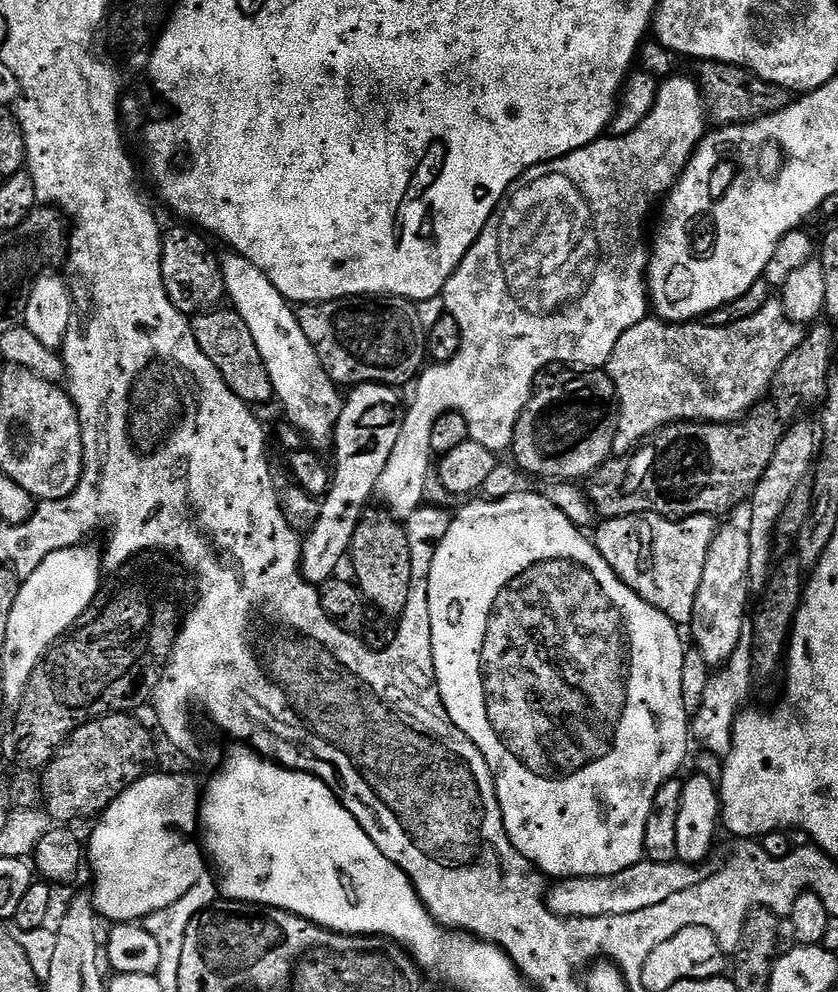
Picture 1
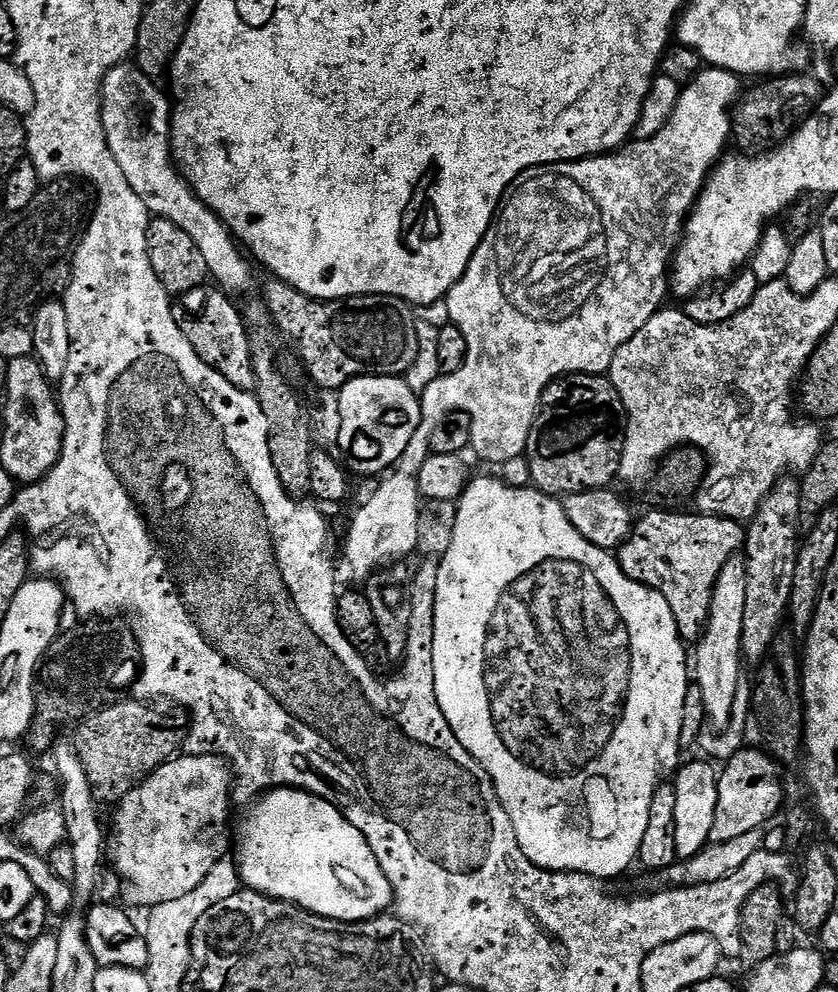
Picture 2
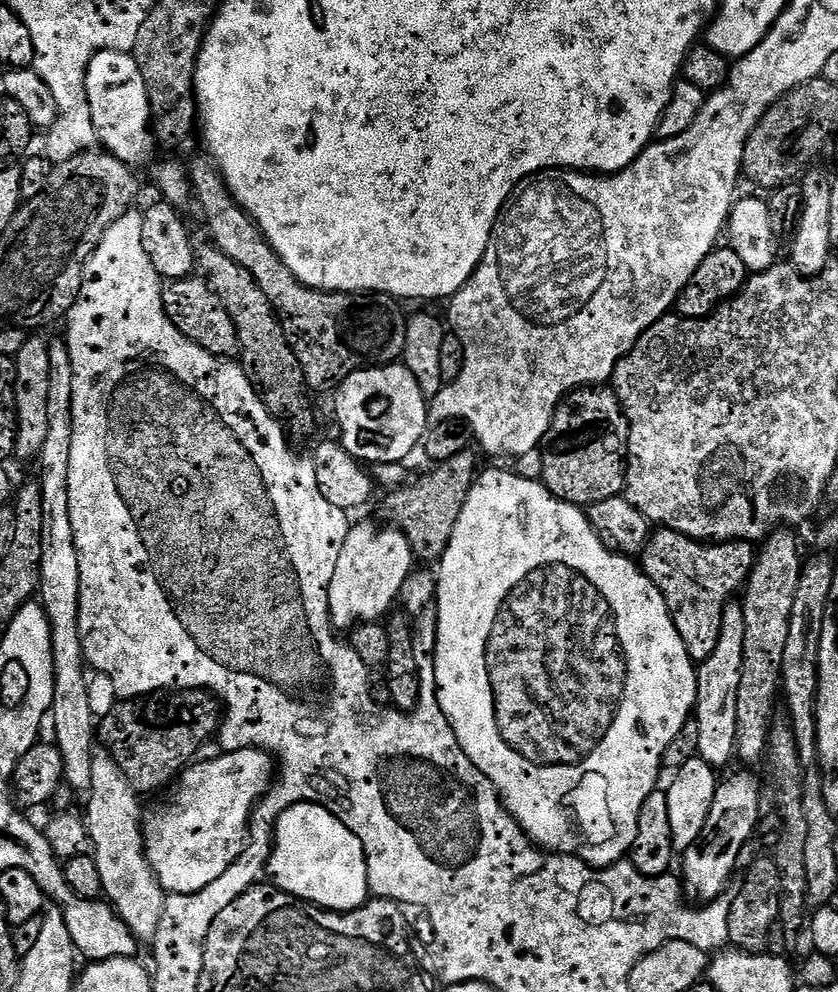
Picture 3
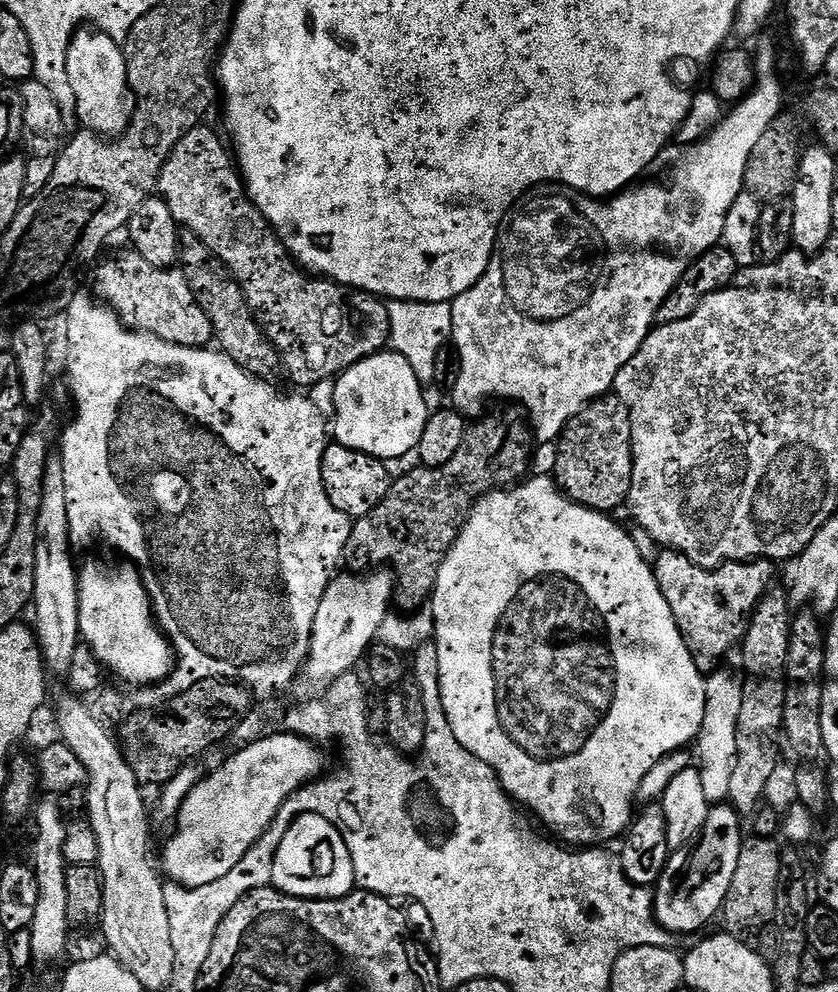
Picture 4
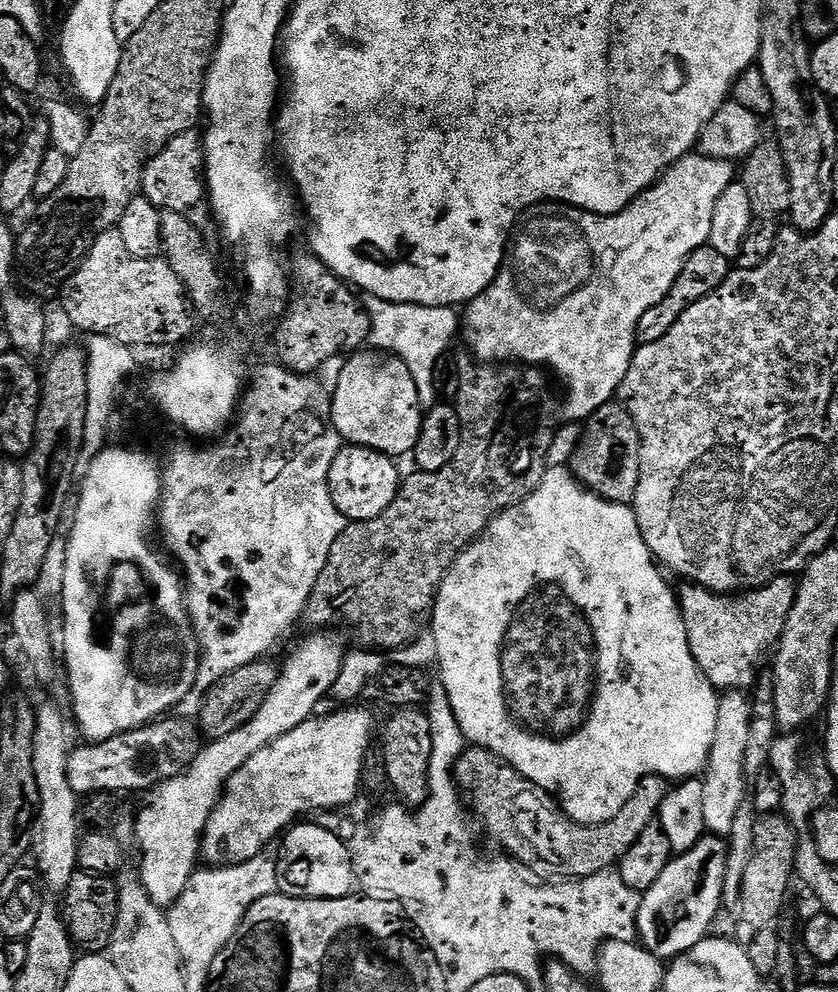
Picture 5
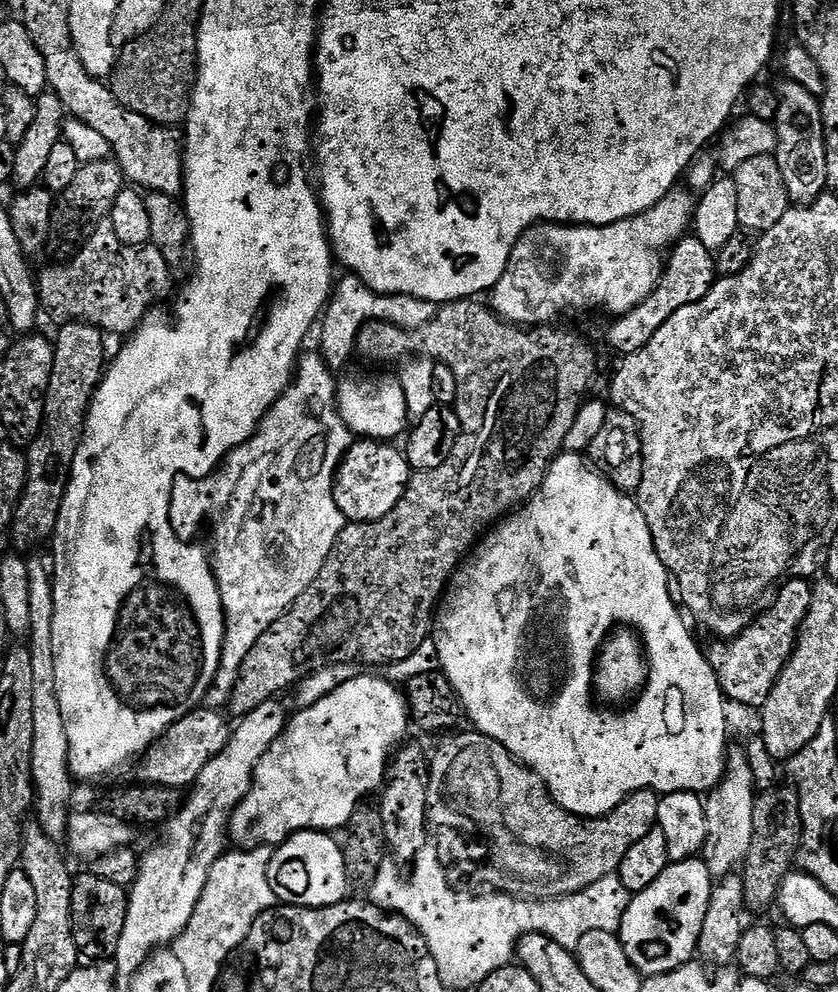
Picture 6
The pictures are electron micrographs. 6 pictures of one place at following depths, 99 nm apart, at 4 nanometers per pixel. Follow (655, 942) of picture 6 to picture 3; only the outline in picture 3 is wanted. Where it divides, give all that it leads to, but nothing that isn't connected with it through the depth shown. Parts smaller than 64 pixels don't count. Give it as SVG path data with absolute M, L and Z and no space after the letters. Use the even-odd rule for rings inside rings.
M740 770L737 776L732 776L728 781L721 783L714 794L714 802L710 806L710 814L706 818L706 826L702 834L685 852L684 872L682 871L682 884L697 896L697 901L707 902L717 900L725 895L728 879L740 860L740 851L744 843L751 838L752 832L757 831L762 815L760 808L760 784L751 776L751 771Z

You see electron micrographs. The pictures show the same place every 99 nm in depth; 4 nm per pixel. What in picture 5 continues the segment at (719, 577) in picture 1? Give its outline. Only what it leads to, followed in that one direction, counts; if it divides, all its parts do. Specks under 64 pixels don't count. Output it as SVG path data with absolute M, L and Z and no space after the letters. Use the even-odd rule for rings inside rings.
M728 690L720 696L718 706L718 726L714 730L714 746L710 746L708 767L702 773L702 818L705 829L721 838L727 837L734 826L734 818L738 818L738 806L746 802L744 791L749 791L750 777L746 770L746 745L750 739L750 722L752 721L752 704L743 691Z

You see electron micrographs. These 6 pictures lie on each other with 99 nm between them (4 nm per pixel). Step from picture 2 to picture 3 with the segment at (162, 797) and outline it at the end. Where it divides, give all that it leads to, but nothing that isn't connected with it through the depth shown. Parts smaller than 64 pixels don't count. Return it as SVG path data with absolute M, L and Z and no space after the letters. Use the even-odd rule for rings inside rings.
M243 748L237 752L224 752L213 760L201 759L184 769L171 785L168 797L161 804L145 811L142 816L144 854L165 893L190 895L231 872L232 864L242 854L249 839L248 821L261 796L268 793L274 784L274 760L258 748Z

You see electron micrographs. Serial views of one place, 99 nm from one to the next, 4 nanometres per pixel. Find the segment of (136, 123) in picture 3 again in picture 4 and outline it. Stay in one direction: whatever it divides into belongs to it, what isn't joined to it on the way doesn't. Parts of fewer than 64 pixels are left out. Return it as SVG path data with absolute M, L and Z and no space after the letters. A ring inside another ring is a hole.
M80 30L73 35L68 48L66 70L70 90L76 99L75 115L85 129L105 138L119 138L132 123L133 105L128 91L126 58L123 47L99 30Z

